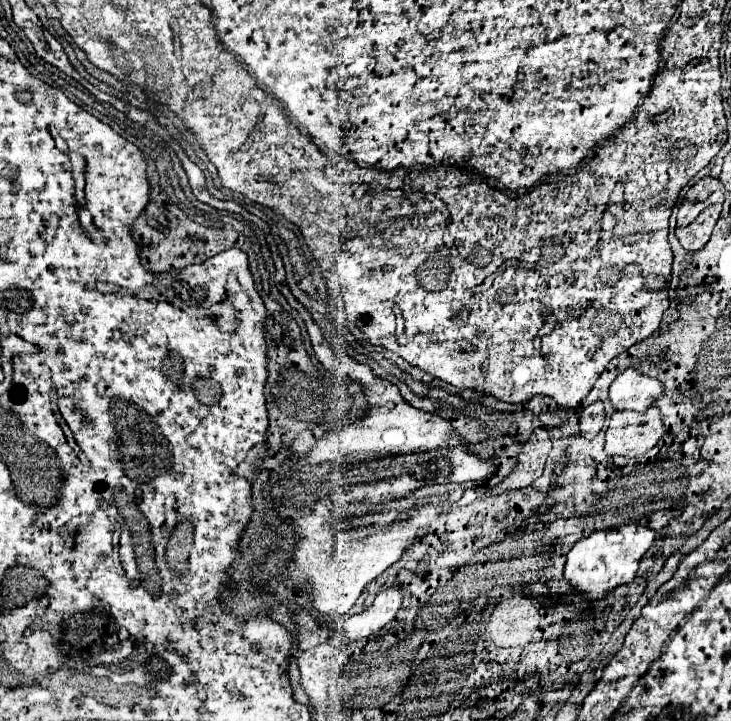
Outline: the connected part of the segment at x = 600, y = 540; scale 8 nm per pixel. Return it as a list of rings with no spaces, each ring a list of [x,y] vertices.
[[[637,524],[623,525],[616,529],[596,529],[591,536],[579,540],[571,552],[567,554],[565,564],[565,580],[571,584],[573,592],[585,600],[599,602],[609,592],[613,592],[621,584],[633,582],[637,576],[637,568],[645,552],[655,542],[655,530]]]

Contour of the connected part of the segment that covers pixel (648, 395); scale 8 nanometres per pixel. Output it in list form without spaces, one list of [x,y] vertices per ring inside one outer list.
[[[635,368],[619,374],[609,388],[609,400],[617,410],[633,410],[639,414],[645,414],[663,394],[665,388],[659,378],[645,376]]]

